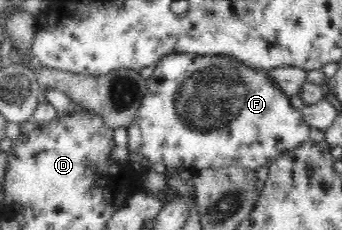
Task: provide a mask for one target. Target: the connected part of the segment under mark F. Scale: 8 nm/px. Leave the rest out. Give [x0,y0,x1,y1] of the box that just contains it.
[128,54,310,174]

